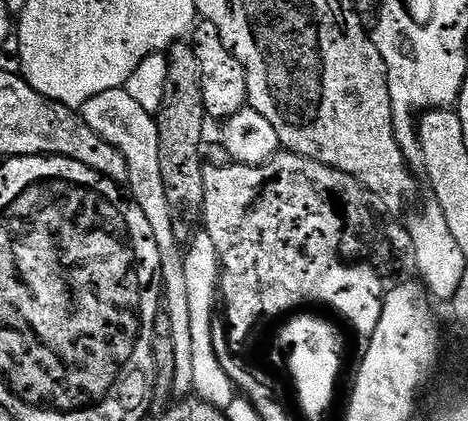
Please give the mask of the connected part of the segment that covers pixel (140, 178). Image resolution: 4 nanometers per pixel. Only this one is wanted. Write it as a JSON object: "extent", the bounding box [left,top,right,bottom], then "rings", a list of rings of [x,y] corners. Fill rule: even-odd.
{"extent":[79,88,195,397],"rings":[[[124,88],[95,94],[95,98],[91,98],[79,111],[87,122],[87,126],[95,130],[95,134],[111,142],[111,146],[115,146],[115,150],[119,150],[119,154],[127,158],[128,191],[131,193],[131,199],[139,206],[139,210],[143,210],[143,214],[147,217],[151,234],[155,238],[155,246],[159,246],[163,311],[171,314],[171,335],[175,342],[173,390],[178,397],[188,397],[193,392],[195,373],[193,359],[191,359],[191,313],[187,303],[187,277],[183,270],[185,257],[182,245],[175,238],[175,230],[171,226],[171,210],[167,207],[167,190],[163,190],[163,174],[159,174],[159,130],[155,116],[143,110]]]}

